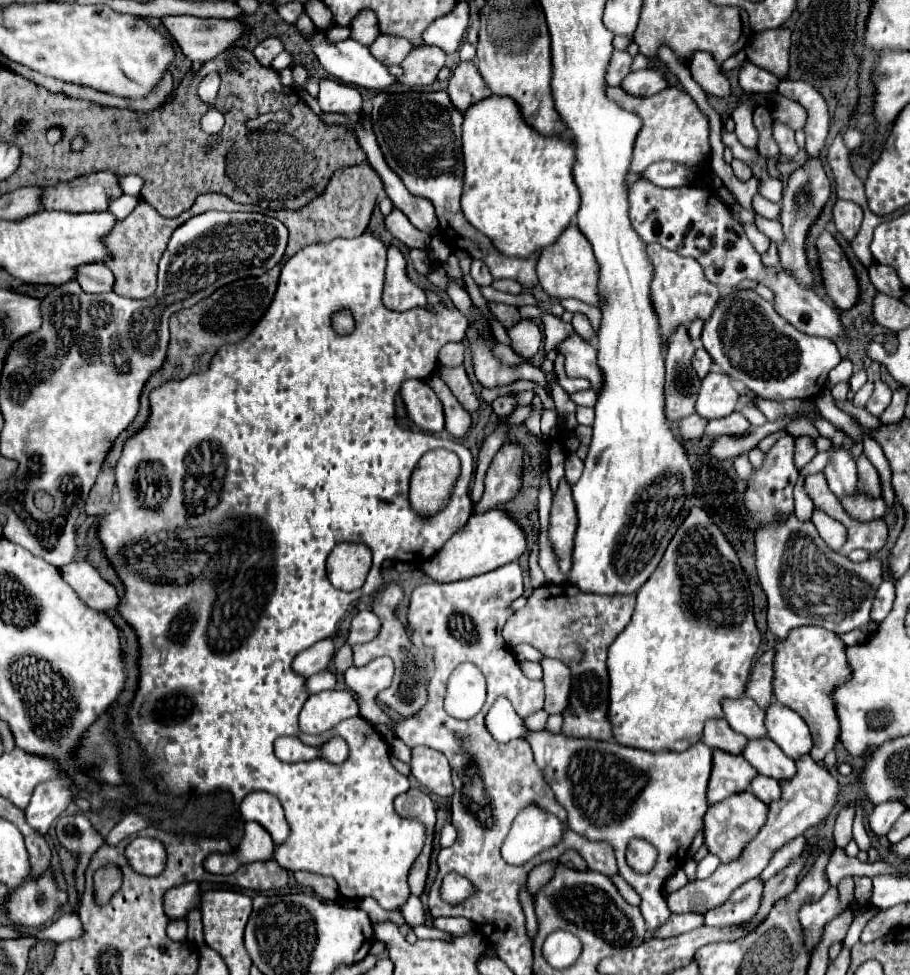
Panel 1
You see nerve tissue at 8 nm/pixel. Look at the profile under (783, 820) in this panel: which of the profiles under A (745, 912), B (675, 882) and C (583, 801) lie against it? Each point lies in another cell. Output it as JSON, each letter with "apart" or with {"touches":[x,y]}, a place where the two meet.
{"A":{"touches":[730,894]},"B":{"touches":[679,887]},"C":{"touches":[668,906]}}

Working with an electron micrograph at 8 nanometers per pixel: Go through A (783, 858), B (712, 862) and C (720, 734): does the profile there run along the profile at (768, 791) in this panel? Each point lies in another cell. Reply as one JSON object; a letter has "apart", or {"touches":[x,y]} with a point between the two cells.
{"A":"apart","B":"apart","C":"apart"}

